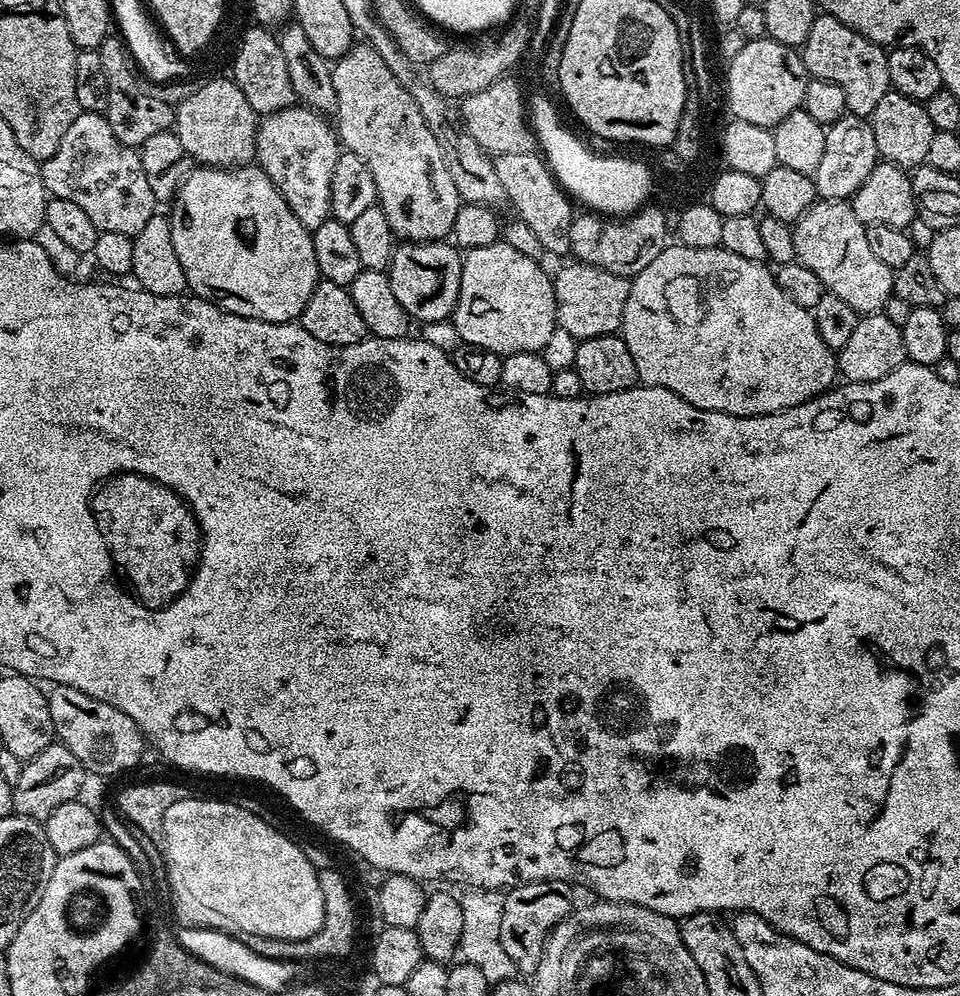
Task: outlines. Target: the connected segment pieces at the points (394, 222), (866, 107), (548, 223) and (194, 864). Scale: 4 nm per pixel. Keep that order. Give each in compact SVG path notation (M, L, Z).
M363 42L349 48L345 56L332 64L332 77L334 94L338 94L334 113L338 139L347 151L358 154L358 158L366 162L376 187L376 204L386 216L393 237L404 242L444 240L451 233L454 214L458 214L462 201L454 181L450 179L450 170L446 170L438 138L434 138L430 126L426 126L424 115L412 95L401 86L398 78L394 78L394 74L390 74L379 54Z
M817 15L810 34L802 45L802 59L805 73L811 79L834 82L846 93L846 106L853 116L871 117L874 106L891 88L888 52L874 42L870 42L858 30L838 22L838 18Z
M536 152L526 154L502 154L492 161L494 170L498 172L498 182L502 182L502 190L508 195L507 203L512 204L515 215L542 242L545 253L568 252L570 246L570 222L574 215L573 201L567 192L560 187L547 160Z
M191 798L174 802L168 809L167 815L168 847L173 867L183 876L184 883L191 889L192 895L199 897L200 901L207 904L209 908L214 908L217 912L222 912L225 916L232 917L232 920L241 924L244 932L258 934L259 936L269 936L270 938L282 938L283 940L305 940L310 938L319 930L324 921L324 899L322 898L322 886L320 885L320 873L317 865L312 865L312 860L291 840L288 836L283 836L272 824L267 824L260 816L255 816L248 808L243 808L240 804L231 804L228 800L197 800Z

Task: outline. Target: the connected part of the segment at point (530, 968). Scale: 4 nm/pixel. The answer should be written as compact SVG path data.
M543 880L542 882L530 882L518 884L515 888L509 888L504 892L504 905L502 906L502 950L510 954L510 962L516 964L521 973L535 973L540 965L540 956L544 953L544 941L548 933L556 927L560 921L572 915L573 885L563 884L560 880Z

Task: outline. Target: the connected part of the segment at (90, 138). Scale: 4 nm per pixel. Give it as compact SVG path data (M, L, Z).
M80 111L76 115L74 122L70 122L70 130L62 134L58 150L54 150L51 158L40 164L40 177L49 197L75 202L89 216L90 222L94 222L97 232L113 232L134 237L158 212L158 201L154 198L154 190L150 190L146 170L142 170L139 151L118 142L114 130L110 130L107 115L103 112Z

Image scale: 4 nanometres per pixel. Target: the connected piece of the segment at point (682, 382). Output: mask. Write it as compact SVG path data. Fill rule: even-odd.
M677 243L676 248L672 247L663 248L658 254L658 258L654 258L654 262L650 262L650 266L646 266L646 270L642 270L630 280L631 288L629 297L626 298L622 335L630 350L630 358L634 358L636 374L641 385L670 390L702 410L721 412L731 416L765 416L813 400L815 396L821 396L823 392L828 391L837 383L837 353L830 346L826 346L826 342L822 342L822 334L818 334L818 326L814 322L811 311L798 306L798 302L794 302L794 298L790 298L790 294L786 294L786 290L782 290L782 286L778 286L771 267L763 268L765 265L761 261L742 258L722 247L698 250L697 248L687 248L682 243Z

